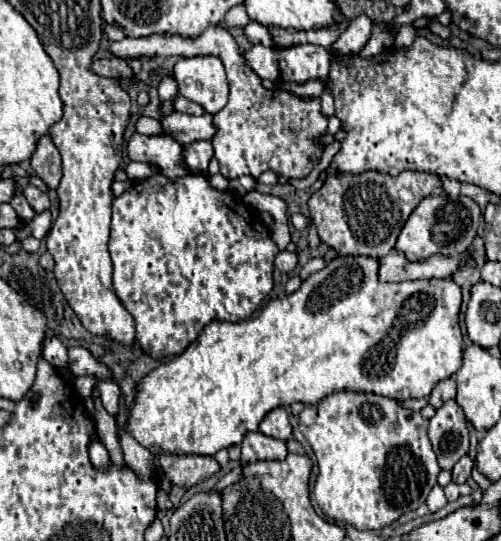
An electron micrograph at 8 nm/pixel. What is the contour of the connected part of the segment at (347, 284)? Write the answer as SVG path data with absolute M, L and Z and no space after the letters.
M338 256L330 264L326 264L324 270L312 274L312 278L304 280L302 286L284 298L270 300L268 306L262 310L260 316L252 320L242 322L222 322L212 320L200 336L174 360L160 364L152 372L148 372L138 384L136 384L136 398L130 406L126 432L144 448L148 448L152 454L202 454L202 456L214 456L222 448L230 448L242 442L246 432L256 432L262 418L278 408L278 406L290 406L294 402L304 402L308 406L314 406L328 394L336 394L342 390L352 392L372 392L394 400L410 400L410 398L428 398L432 388L440 382L450 378L458 368L462 366L462 332L458 324L462 294L460 288L450 280L414 280L414 282L380 282L376 278L376 260L368 256Z

